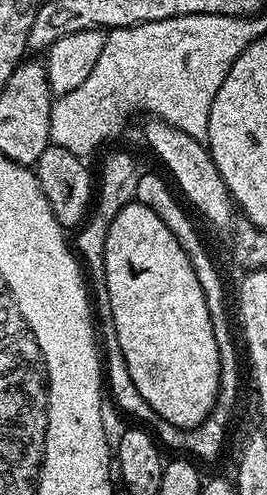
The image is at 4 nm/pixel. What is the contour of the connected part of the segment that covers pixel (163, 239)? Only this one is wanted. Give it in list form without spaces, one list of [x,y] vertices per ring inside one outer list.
[[[132,201],[112,220],[104,241],[100,271],[107,277],[104,294],[112,302],[116,340],[120,340],[120,352],[124,352],[124,364],[128,364],[128,376],[132,376],[136,392],[140,392],[140,396],[148,400],[148,408],[152,408],[156,416],[168,420],[168,424],[176,424],[181,430],[199,426],[218,399],[220,352],[216,348],[216,332],[205,304],[204,290],[196,280],[196,272],[184,248],[152,208]]]

